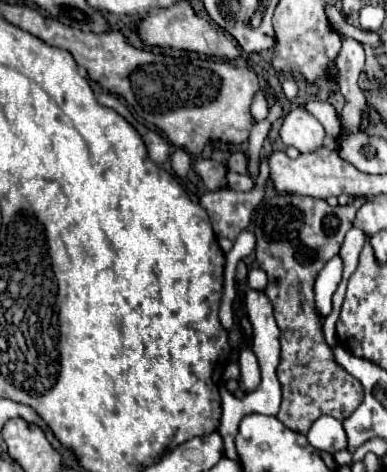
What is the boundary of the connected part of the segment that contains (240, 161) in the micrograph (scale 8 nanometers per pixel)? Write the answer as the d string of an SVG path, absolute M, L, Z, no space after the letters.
M236 150L230 154L228 162L226 162L228 170L238 172L238 174L246 174L248 172L248 162L246 162L246 154L242 150Z

